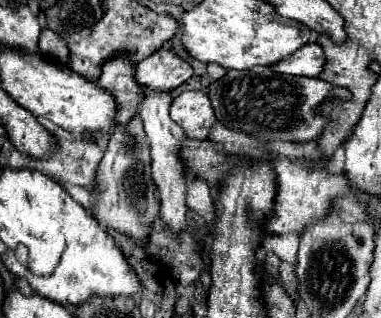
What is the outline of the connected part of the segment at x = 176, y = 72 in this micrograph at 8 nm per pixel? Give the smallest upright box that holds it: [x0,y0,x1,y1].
[136,48,192,90]

